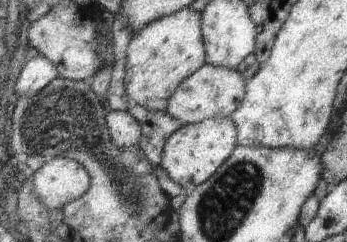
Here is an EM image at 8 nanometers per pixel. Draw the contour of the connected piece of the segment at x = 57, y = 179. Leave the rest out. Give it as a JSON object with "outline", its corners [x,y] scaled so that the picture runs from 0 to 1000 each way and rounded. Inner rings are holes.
{"outline":[[[161,649],[127,674],[98,711],[95,748],[144,876],[236,818],[265,760],[256,702],[202,649]]]}

